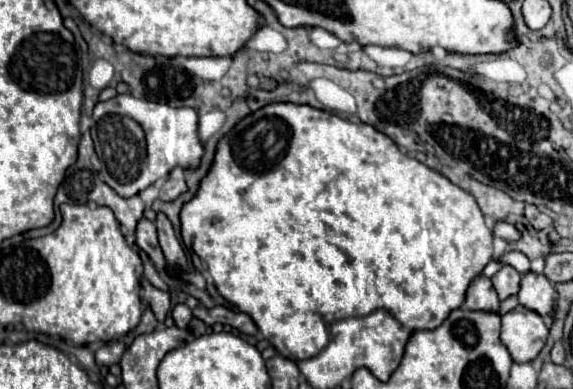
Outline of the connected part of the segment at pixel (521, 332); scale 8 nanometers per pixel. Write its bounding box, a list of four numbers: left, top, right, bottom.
[500,305,548,363]

